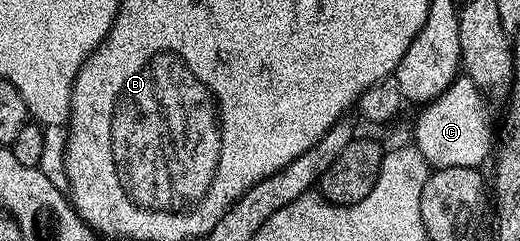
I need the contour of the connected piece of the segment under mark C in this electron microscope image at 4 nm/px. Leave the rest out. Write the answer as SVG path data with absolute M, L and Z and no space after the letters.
M466 76L456 77L454 82L449 84L449 88L440 96L435 99L433 102L426 103L426 106L422 109L424 110L419 119L415 122L415 138L413 138L413 144L418 147L419 151L425 156L427 162L435 168L479 168L484 164L483 161L490 159L493 154L493 146L491 150L491 110L487 107L488 99L485 97L482 90L479 89L479 86L473 81L472 78Z

